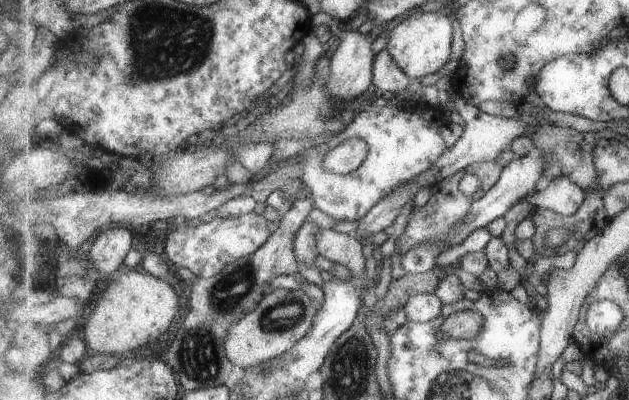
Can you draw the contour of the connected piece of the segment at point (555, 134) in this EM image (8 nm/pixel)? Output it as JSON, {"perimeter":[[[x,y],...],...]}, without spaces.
{"perimeter":[[[551,123],[538,126],[538,130],[531,134],[531,137],[536,142],[536,149],[542,150],[542,154],[546,156],[545,182],[556,180],[560,176],[568,176],[568,178],[572,178],[572,182],[576,182],[584,190],[588,190],[588,188],[592,190],[594,184],[598,184],[598,169],[594,162],[594,150],[596,150],[600,140],[607,138],[604,130],[583,133]]]}

